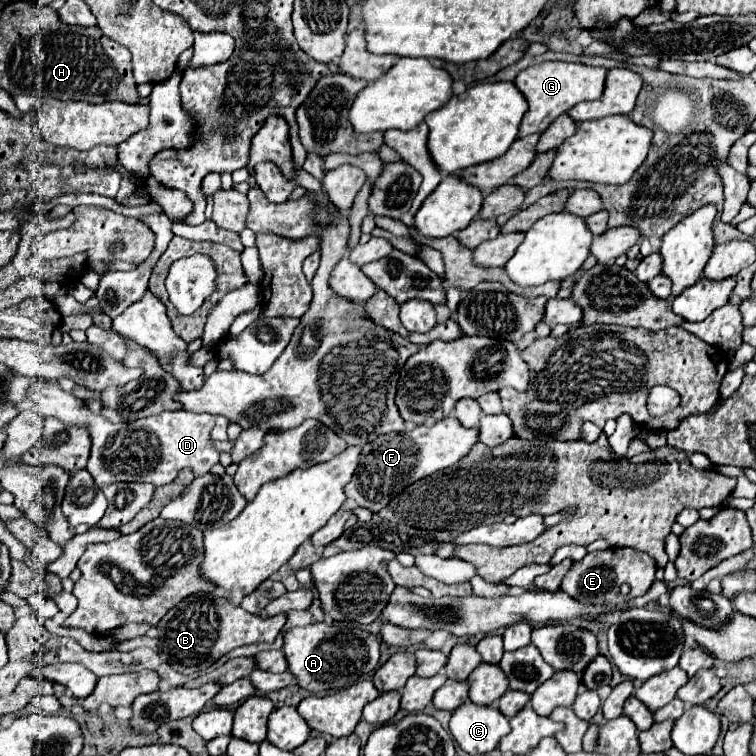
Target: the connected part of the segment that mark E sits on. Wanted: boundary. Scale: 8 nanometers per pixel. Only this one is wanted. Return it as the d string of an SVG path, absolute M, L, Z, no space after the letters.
M609 548L605 552L589 552L583 560L573 562L561 582L561 590L583 604L617 604L617 588L629 584L629 598L643 596L655 582L655 560L633 548Z

